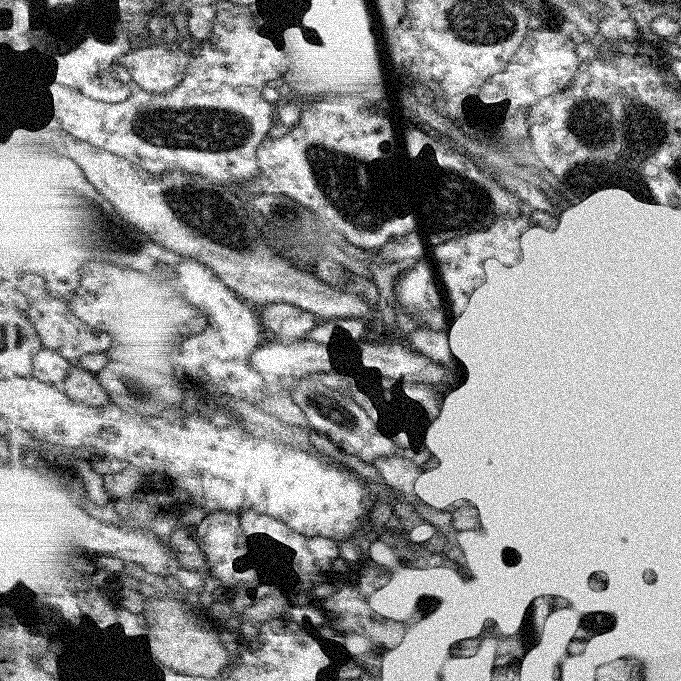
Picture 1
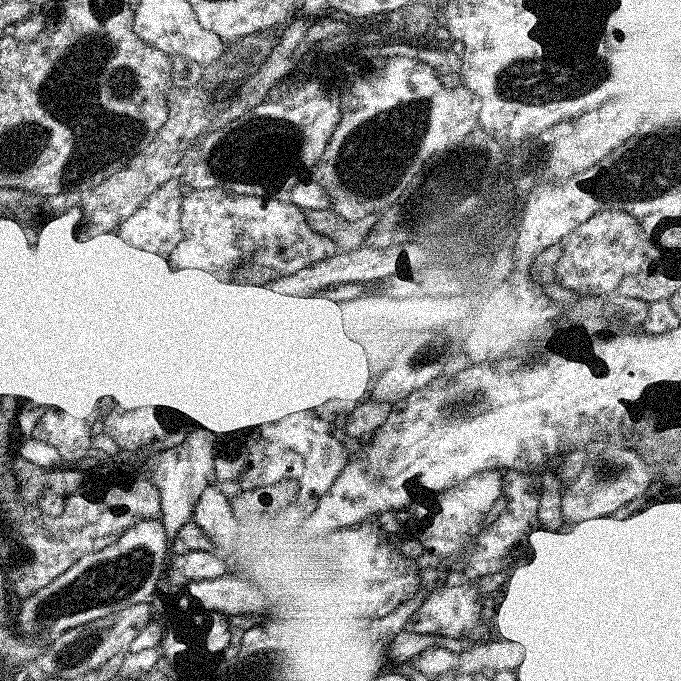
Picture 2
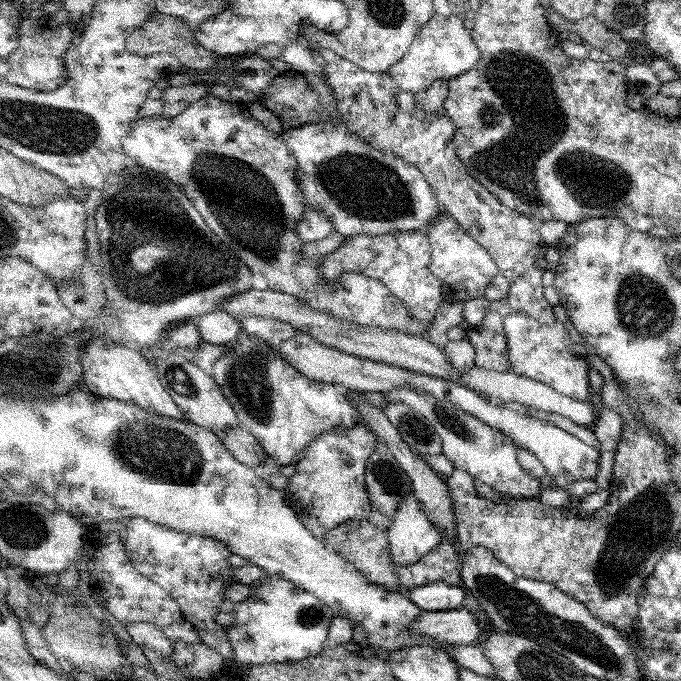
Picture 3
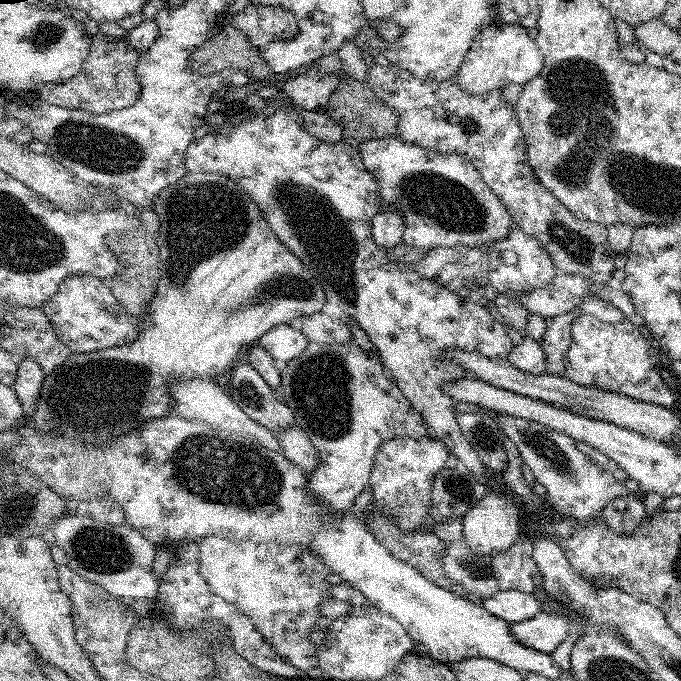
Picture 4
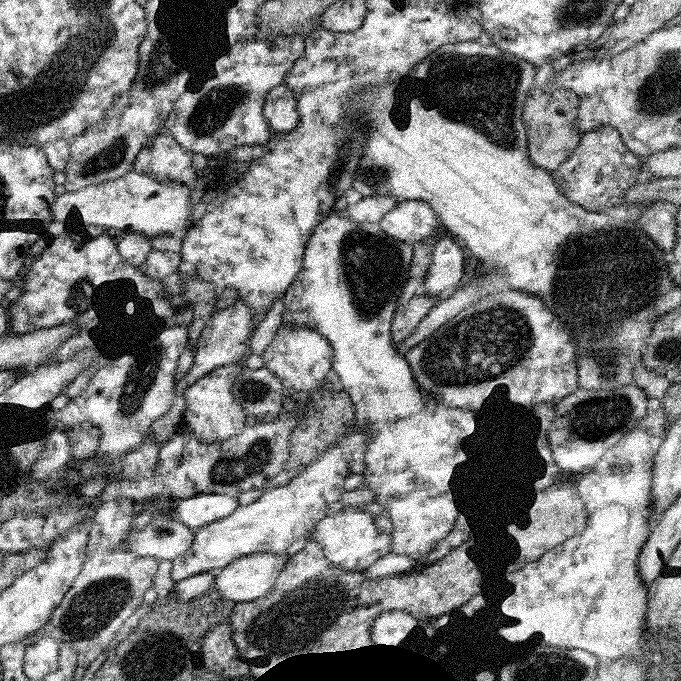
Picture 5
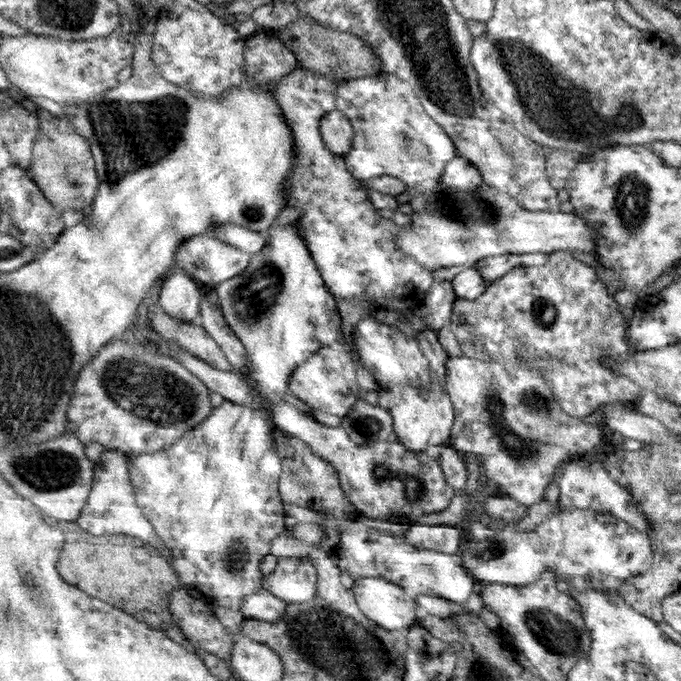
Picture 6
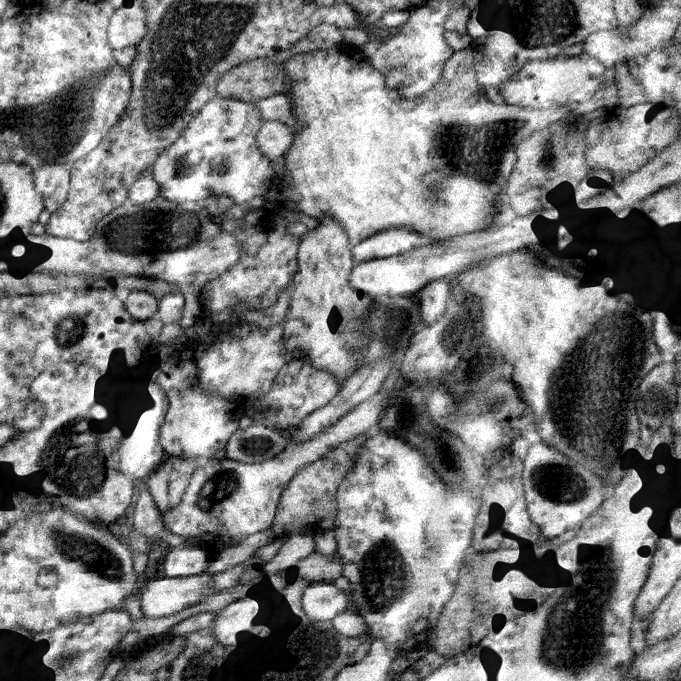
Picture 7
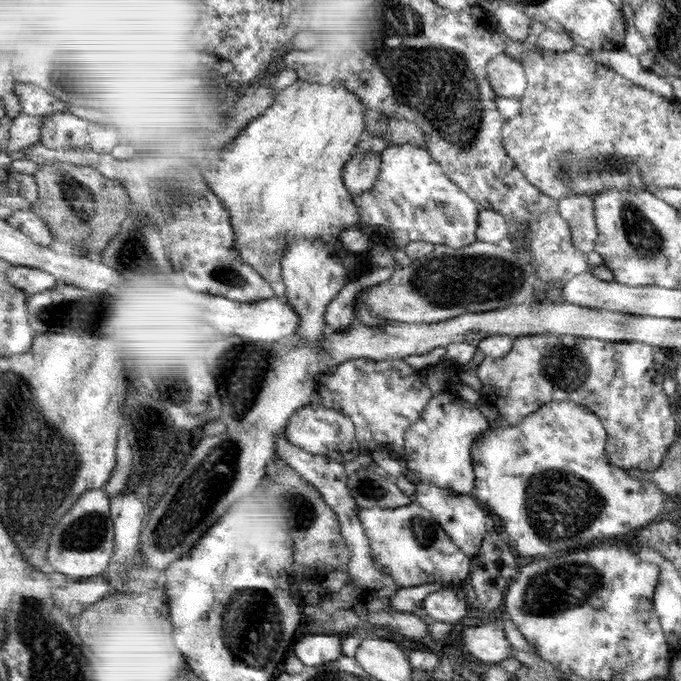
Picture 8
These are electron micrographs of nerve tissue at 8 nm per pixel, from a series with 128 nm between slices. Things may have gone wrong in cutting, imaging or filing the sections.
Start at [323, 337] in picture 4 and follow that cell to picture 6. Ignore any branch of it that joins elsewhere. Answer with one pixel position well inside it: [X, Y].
[252, 242]

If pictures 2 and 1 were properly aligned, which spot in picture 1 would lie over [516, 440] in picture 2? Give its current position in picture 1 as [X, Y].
[229, 489]

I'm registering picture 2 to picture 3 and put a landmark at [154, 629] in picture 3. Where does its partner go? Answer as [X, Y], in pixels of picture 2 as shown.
[475, 583]

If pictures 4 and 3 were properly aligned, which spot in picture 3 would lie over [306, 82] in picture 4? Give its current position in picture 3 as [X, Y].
[246, 66]

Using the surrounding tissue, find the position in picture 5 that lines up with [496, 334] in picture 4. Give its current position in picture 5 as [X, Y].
[195, 239]

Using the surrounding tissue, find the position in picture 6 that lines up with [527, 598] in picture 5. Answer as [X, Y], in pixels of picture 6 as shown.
[115, 644]

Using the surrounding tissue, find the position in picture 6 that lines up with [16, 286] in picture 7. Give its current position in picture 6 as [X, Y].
[598, 261]

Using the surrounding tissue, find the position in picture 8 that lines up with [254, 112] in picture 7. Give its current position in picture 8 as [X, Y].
[373, 158]

